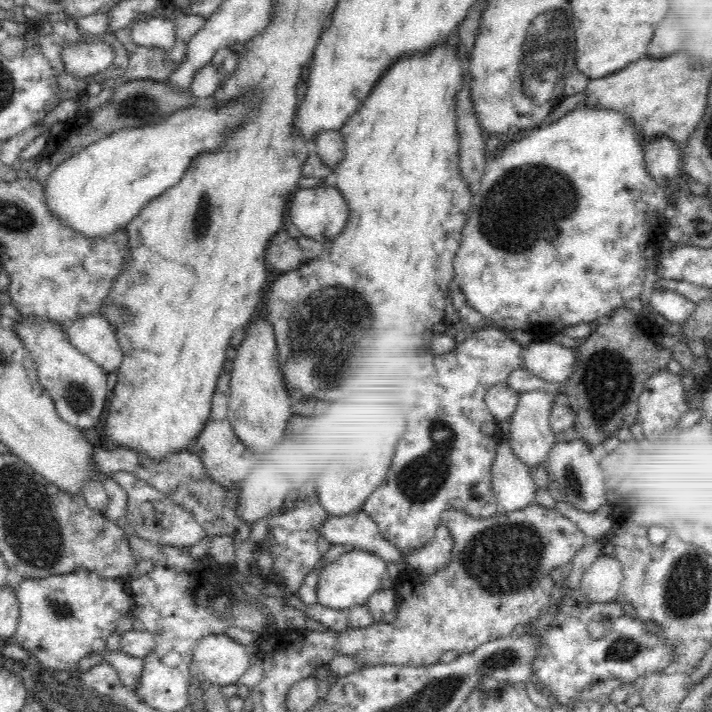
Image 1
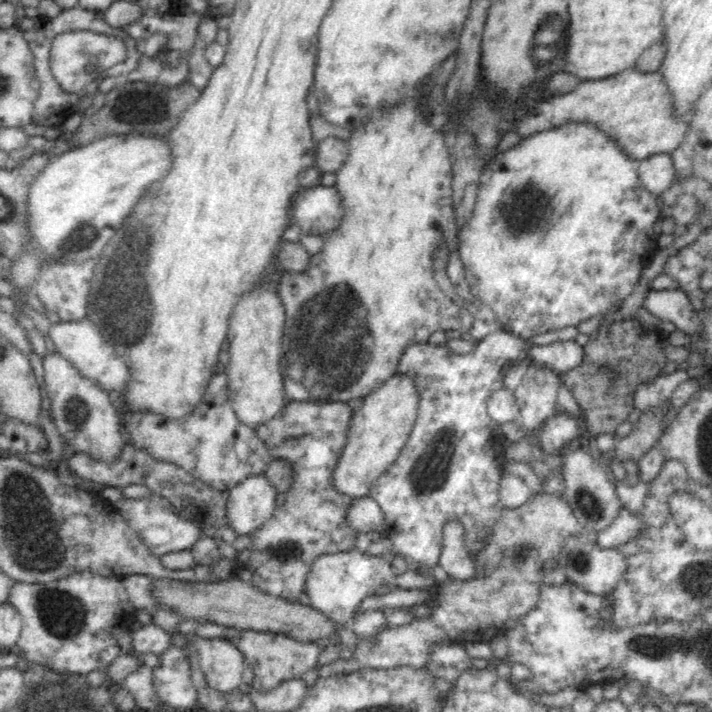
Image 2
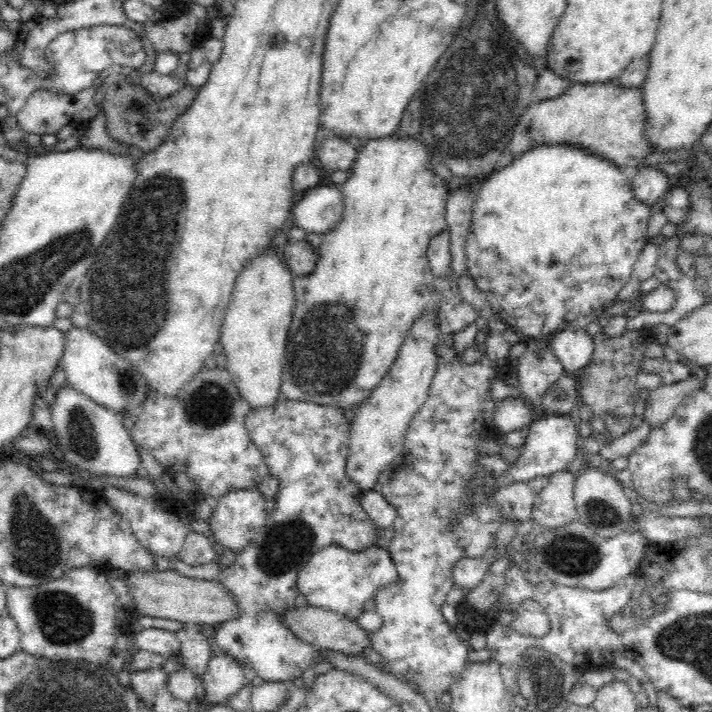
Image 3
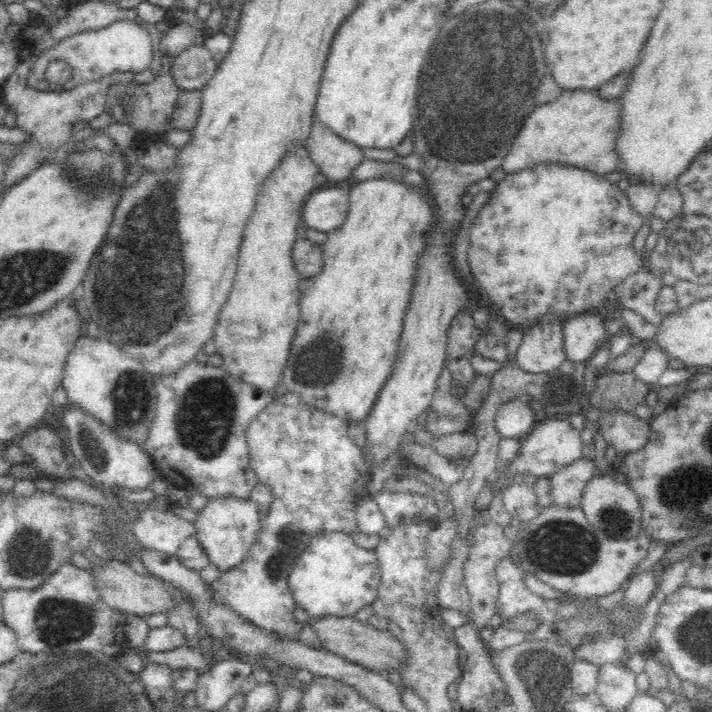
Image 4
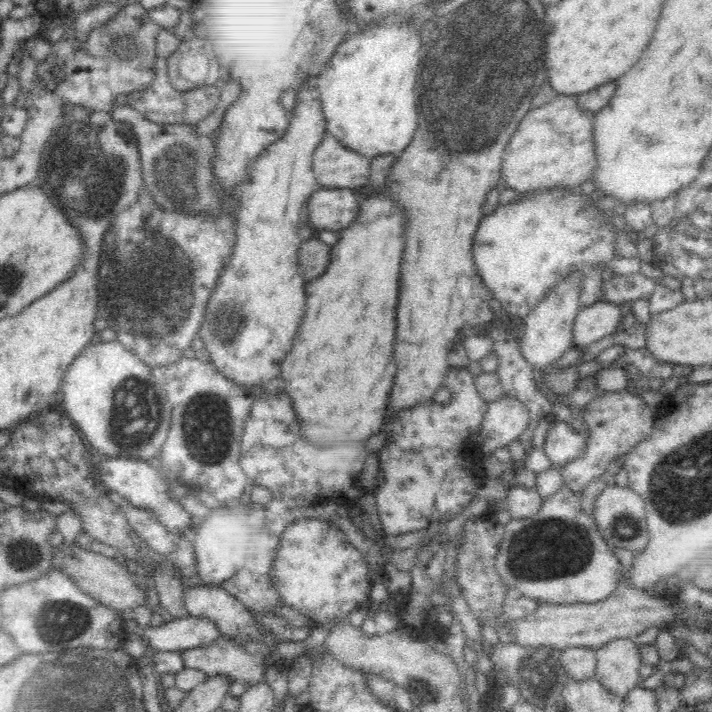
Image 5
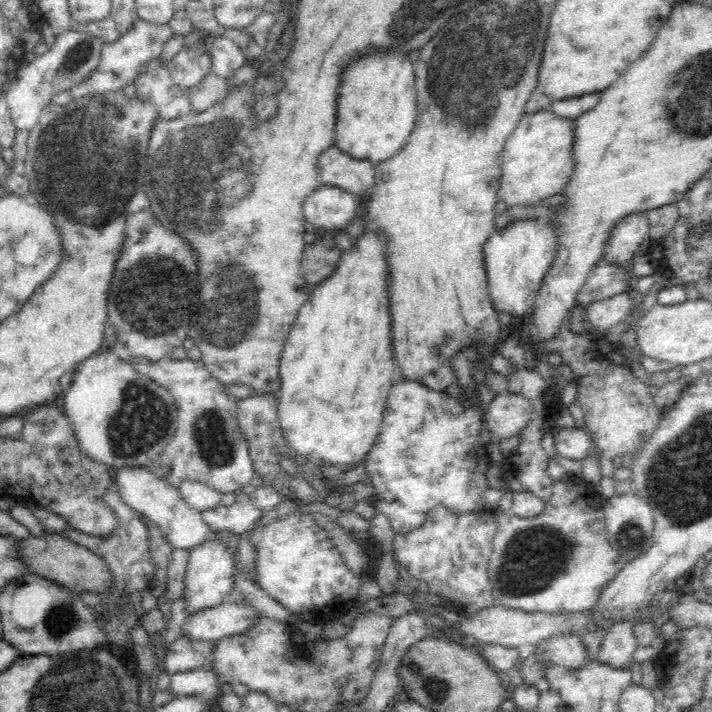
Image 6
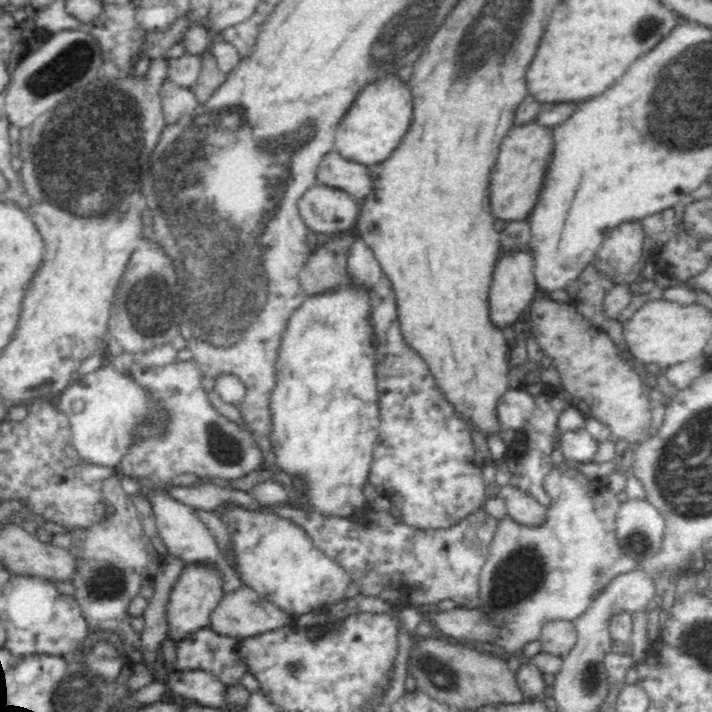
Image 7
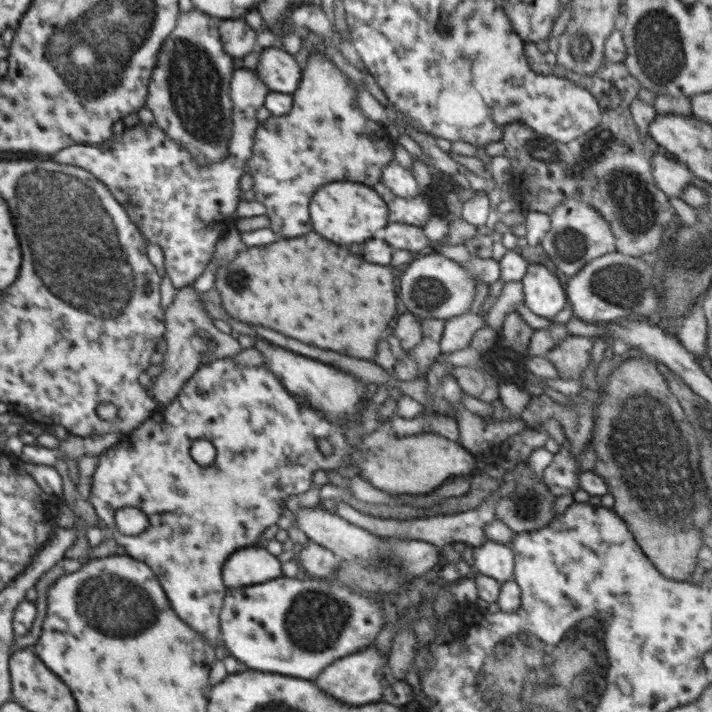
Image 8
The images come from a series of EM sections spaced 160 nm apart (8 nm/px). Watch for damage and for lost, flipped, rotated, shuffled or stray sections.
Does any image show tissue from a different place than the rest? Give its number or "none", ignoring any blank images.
8

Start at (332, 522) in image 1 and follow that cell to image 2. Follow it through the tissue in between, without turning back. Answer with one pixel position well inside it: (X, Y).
(365, 516)

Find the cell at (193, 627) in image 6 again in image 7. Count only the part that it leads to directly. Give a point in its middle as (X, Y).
(243, 614)

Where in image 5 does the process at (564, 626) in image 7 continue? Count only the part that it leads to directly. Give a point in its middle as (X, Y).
(579, 663)

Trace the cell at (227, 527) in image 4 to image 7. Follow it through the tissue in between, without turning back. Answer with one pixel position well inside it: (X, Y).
(200, 587)

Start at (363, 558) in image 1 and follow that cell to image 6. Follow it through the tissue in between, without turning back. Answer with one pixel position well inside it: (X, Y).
(299, 565)

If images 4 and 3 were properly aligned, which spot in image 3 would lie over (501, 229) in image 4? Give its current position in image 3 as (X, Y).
(501, 229)

